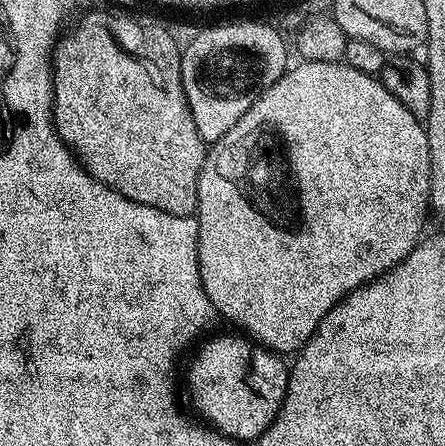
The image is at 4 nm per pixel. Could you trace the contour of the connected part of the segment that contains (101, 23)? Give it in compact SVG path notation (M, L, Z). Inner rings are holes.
M88 16L80 28L69 27L56 40L50 59L52 62L52 125L60 136L60 141L72 151L72 155L80 162L80 167L89 172L98 182L112 188L118 194L130 198L134 202L142 202L142 206L154 206L154 210L162 210L175 216L190 216L196 211L198 198L198 178L204 165L206 142L198 134L198 126L194 126L194 118L190 114L188 99L182 86L180 73L181 45L172 48L177 37L168 40L160 28L140 28L140 24L132 24L132 20L120 20L120 16Z

